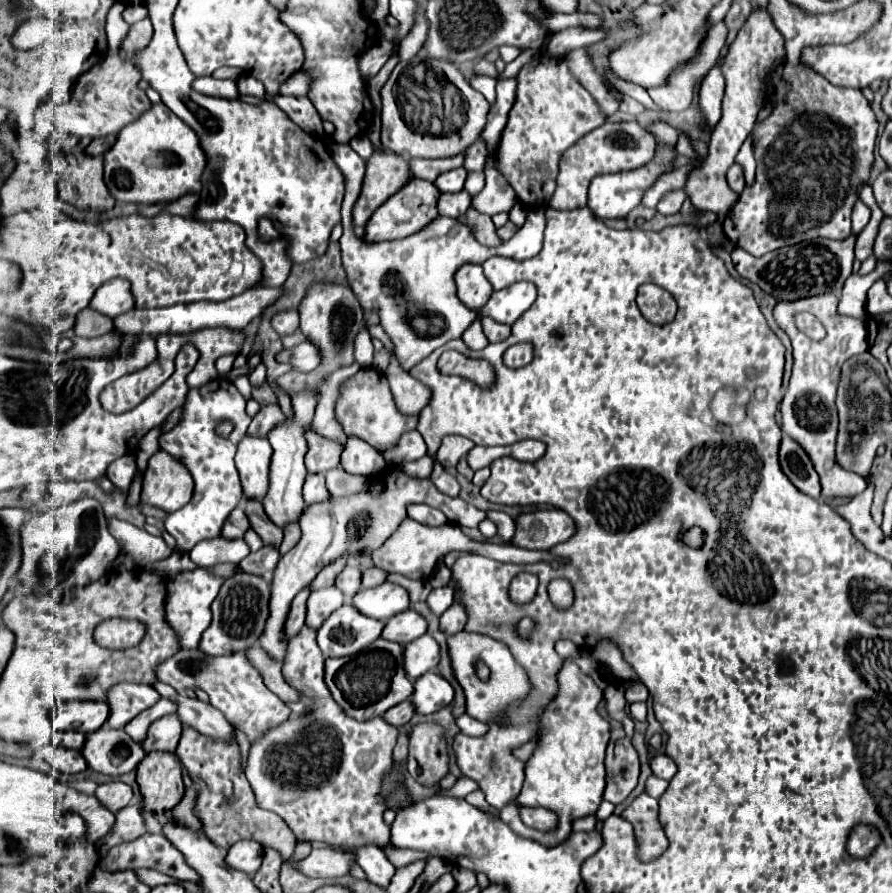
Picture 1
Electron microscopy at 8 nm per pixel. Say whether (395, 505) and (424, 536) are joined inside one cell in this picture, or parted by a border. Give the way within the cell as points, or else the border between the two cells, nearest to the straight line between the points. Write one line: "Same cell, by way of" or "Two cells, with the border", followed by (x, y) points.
Two cells, with the border (370, 552), (380, 548), (407, 517)

